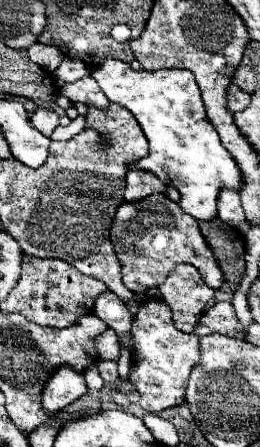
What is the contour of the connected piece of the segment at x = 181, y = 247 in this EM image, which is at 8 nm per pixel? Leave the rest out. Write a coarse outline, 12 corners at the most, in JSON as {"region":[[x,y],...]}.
{"region":[[166,194],[124,202],[112,244],[140,294],[184,262],[224,282],[198,220]]}

